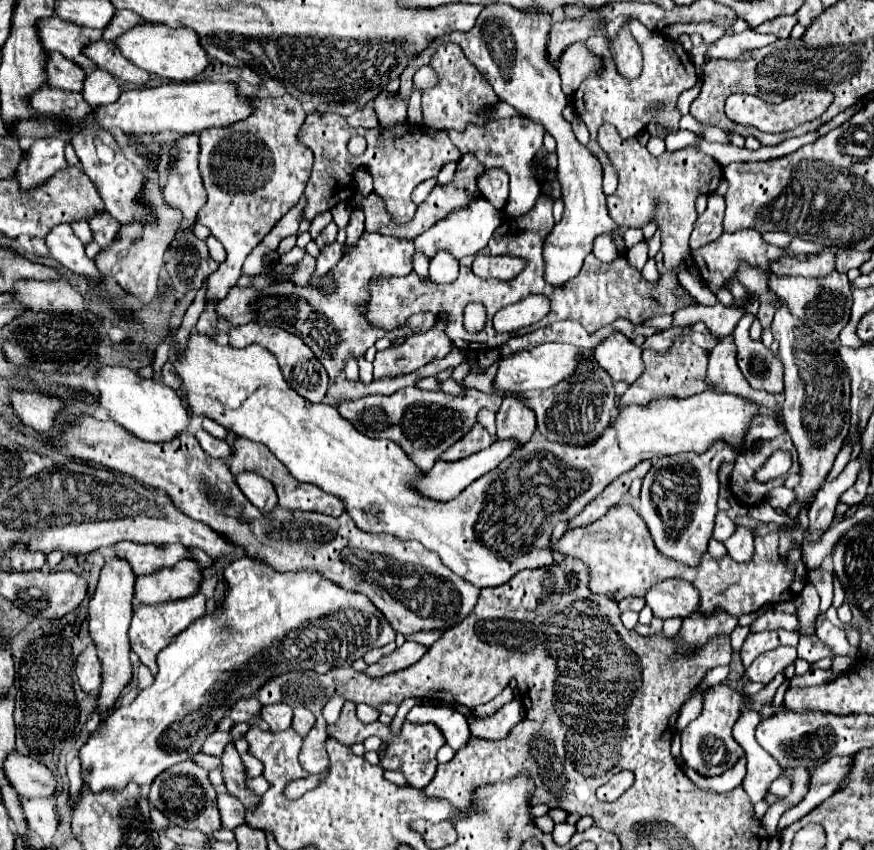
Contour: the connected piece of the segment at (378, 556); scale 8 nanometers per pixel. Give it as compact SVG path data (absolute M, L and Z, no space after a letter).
M85 416L81 422L61 432L53 446L67 456L93 460L167 492L181 512L193 520L205 522L231 544L279 572L299 572L307 568L307 572L319 572L341 588L363 592L375 608L383 612L395 632L447 630L459 624L475 608L479 598L479 588L455 576L455 572L451 572L435 552L423 548L423 544L399 540L391 534L363 532L347 514L333 518L319 512L285 510L281 506L269 514L261 514L235 484L227 462L207 456L189 430L167 444L151 444L131 436L131 432L113 420L101 422Z

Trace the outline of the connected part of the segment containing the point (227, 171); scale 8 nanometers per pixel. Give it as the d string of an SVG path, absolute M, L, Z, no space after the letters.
M289 94L275 98L255 100L255 112L233 126L227 128L207 128L201 132L201 150L199 150L199 170L203 178L203 186L207 190L207 204L199 212L199 222L205 224L211 234L225 246L227 260L213 272L207 280L207 302L219 302L227 296L227 292L237 284L241 266L247 254L271 232L271 228L299 202L303 196L305 184L311 176L313 154L297 140L297 132L305 120L305 112L301 102Z

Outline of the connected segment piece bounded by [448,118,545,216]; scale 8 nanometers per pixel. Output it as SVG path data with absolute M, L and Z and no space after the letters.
M509 118L509 120L493 120L485 126L467 126L465 132L448 130L453 144L461 150L461 154L475 154L485 168L503 168L509 174L509 204L505 208L505 216L523 216L531 212L539 196L539 182L533 178L531 160L543 148L543 126L527 120L527 118Z

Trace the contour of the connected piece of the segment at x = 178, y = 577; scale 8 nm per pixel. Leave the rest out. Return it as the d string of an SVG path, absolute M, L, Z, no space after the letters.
M181 560L173 568L161 568L151 576L135 578L135 600L141 604L159 604L193 596L201 584L201 568L195 560Z

